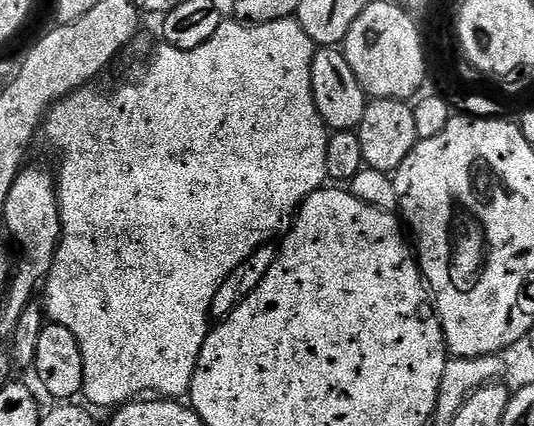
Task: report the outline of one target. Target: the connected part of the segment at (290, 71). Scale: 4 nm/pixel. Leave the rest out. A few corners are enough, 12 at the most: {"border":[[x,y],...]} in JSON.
{"border":[[295,18],[160,45],[42,135],[82,395],[187,396],[329,182]]}

